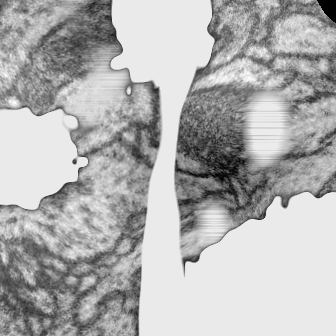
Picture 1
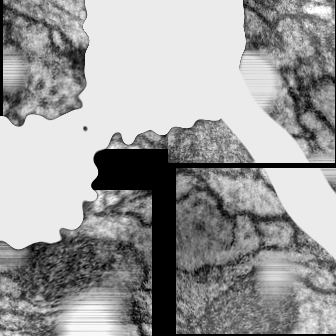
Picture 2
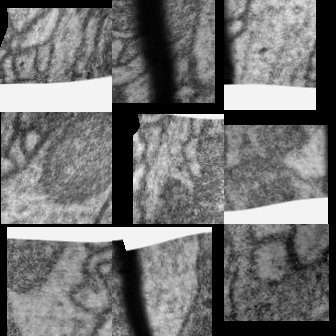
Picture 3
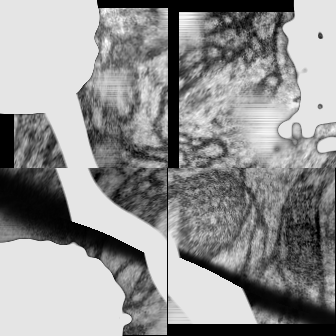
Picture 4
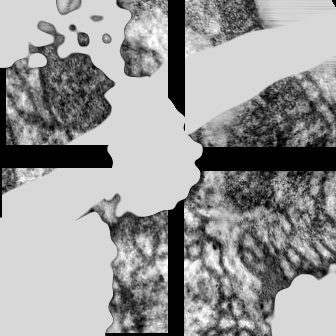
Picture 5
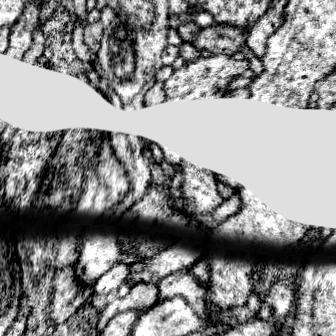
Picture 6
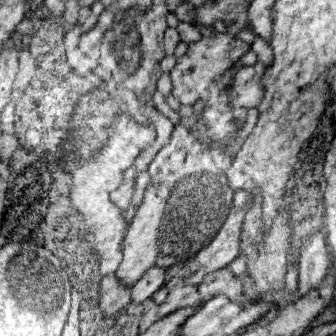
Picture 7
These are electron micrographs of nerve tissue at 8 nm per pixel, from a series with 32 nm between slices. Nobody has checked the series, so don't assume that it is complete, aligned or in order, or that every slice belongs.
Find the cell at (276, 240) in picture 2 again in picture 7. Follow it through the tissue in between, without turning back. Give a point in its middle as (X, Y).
(111, 298)

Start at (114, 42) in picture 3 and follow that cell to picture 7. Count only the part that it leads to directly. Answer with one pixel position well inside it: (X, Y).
(151, 282)

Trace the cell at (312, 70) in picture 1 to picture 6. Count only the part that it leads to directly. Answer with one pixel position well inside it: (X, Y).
(142, 296)

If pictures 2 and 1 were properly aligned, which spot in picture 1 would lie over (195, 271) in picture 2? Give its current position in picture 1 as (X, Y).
(317, 190)

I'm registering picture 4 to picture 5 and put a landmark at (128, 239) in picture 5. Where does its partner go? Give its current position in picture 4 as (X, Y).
(232, 155)

